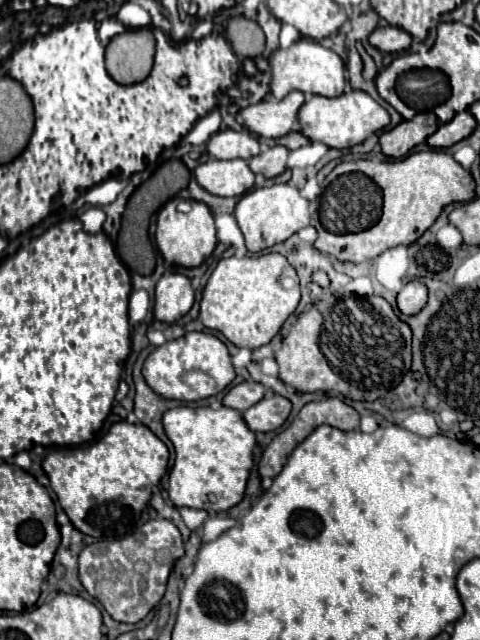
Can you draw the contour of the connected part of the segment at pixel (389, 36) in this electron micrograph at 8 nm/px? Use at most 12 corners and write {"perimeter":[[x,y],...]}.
{"perimeter":[[391,25],[377,27],[369,43],[381,53],[401,53],[411,35]]}

